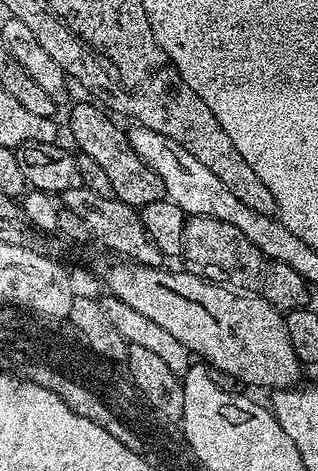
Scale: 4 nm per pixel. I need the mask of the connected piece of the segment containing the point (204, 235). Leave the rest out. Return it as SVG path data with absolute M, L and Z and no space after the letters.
M191 216L183 226L183 246L181 256L185 260L184 267L194 272L202 280L210 280L213 284L223 284L234 290L253 290L260 285L267 263L264 256L236 226L231 222L219 222L219 218Z

